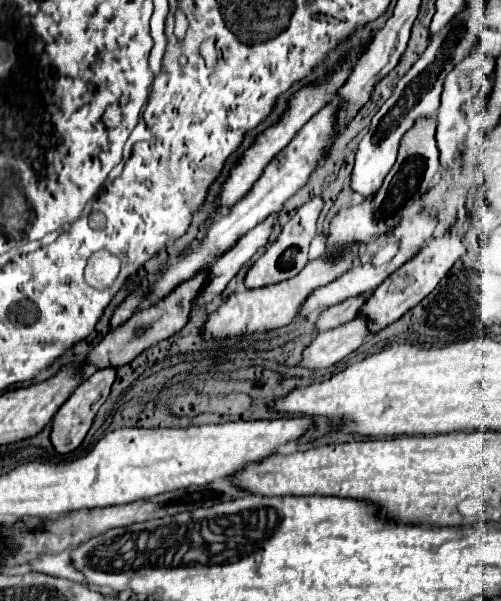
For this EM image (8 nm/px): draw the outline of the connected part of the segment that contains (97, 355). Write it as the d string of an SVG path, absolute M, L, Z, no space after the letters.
M201 270L197 272L197 276L193 276L191 280L181 282L173 292L169 292L169 296L163 296L161 300L143 306L141 310L137 310L121 328L115 328L113 332L109 332L87 356L87 364L95 366L95 368L107 368L107 366L123 366L129 364L137 354L141 354L143 350L147 350L149 346L155 346L157 342L175 336L191 318L193 312L193 302L195 298L201 294L201 290L207 286L209 282L209 272Z

